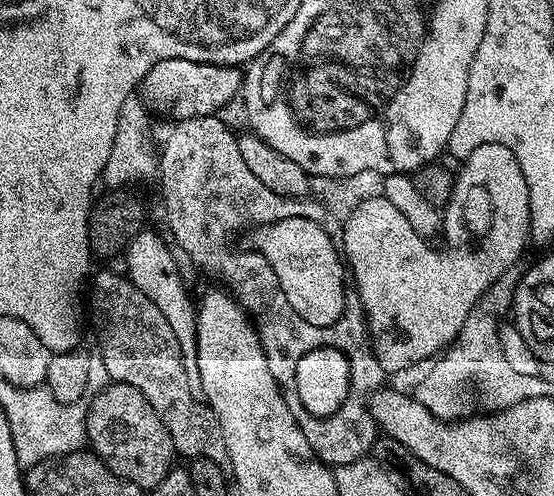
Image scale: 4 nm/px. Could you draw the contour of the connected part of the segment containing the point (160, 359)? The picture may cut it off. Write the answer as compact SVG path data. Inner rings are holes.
M100 270L95 277L94 291L87 298L91 307L93 321L99 326L99 361L112 382L129 384L139 389L148 403L155 409L157 416L171 435L174 450L178 456L187 455L190 460L207 458L218 460L226 474L232 474L230 455L227 454L226 441L219 428L214 411L209 405L198 399L196 392L189 386L188 373L182 363L179 337L177 337L157 305L126 276Z

